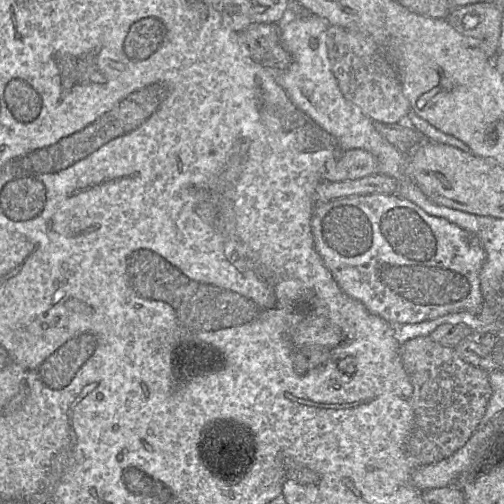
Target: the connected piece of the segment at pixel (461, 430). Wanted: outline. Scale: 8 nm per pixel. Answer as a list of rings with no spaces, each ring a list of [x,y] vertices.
[[[429,336],[406,341],[399,353],[413,386],[414,426],[406,441],[406,453],[417,467],[438,463],[464,446],[478,427],[492,394],[489,372],[465,362],[454,348],[444,347]]]

